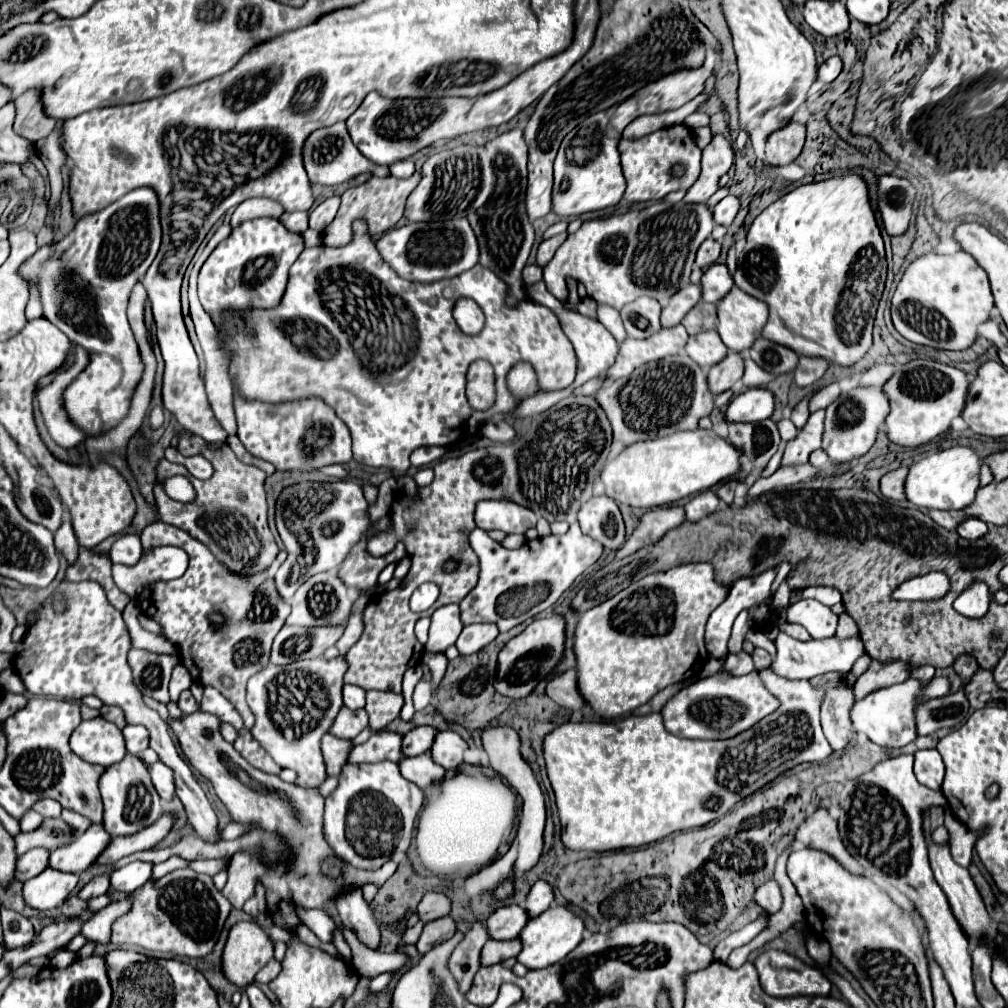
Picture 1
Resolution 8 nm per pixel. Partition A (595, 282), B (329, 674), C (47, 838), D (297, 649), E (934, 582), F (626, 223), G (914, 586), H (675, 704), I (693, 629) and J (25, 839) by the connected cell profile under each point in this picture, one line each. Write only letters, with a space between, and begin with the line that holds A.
A F
B
C J
D
E G
H
I

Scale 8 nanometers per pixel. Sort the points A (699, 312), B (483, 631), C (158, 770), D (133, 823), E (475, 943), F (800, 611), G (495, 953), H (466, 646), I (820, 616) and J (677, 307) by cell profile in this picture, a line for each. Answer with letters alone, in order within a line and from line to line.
A
B H
C
D
E
F I
G
J

